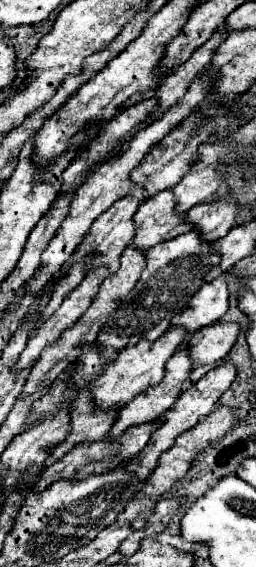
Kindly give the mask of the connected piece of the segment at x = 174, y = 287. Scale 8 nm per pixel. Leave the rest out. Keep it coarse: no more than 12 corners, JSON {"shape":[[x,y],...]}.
{"shape":[[196,231],[148,249],[96,339],[108,363],[158,339],[220,255]]}

